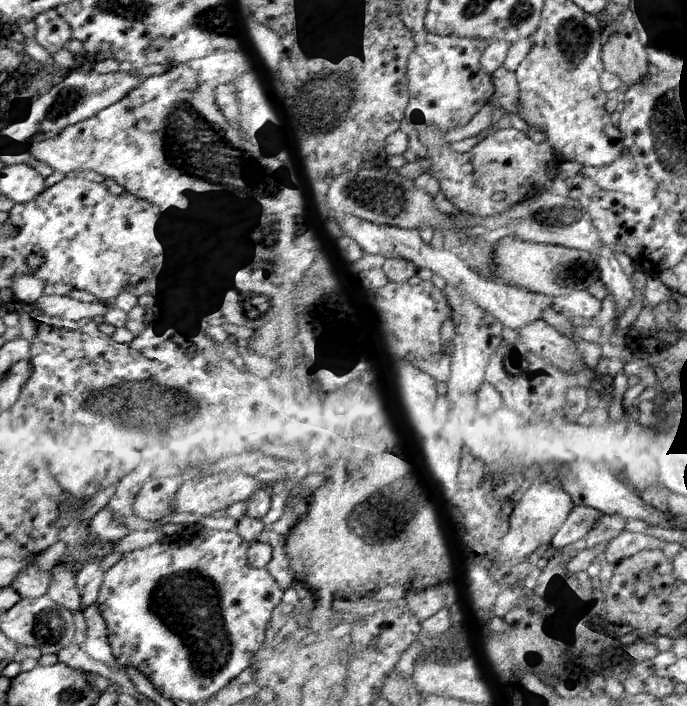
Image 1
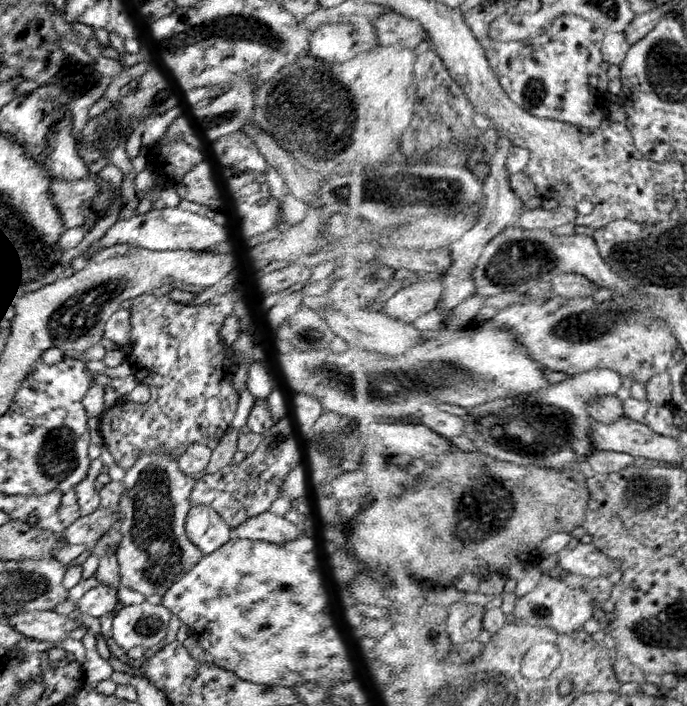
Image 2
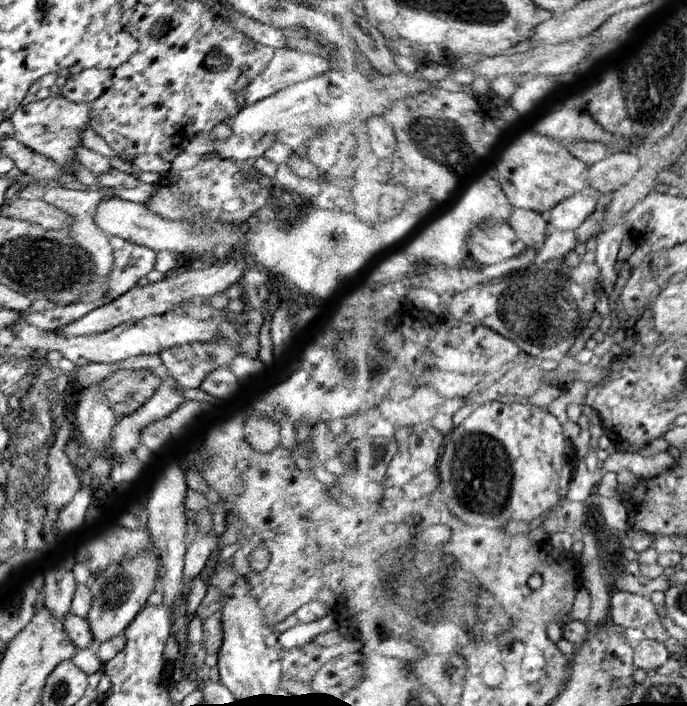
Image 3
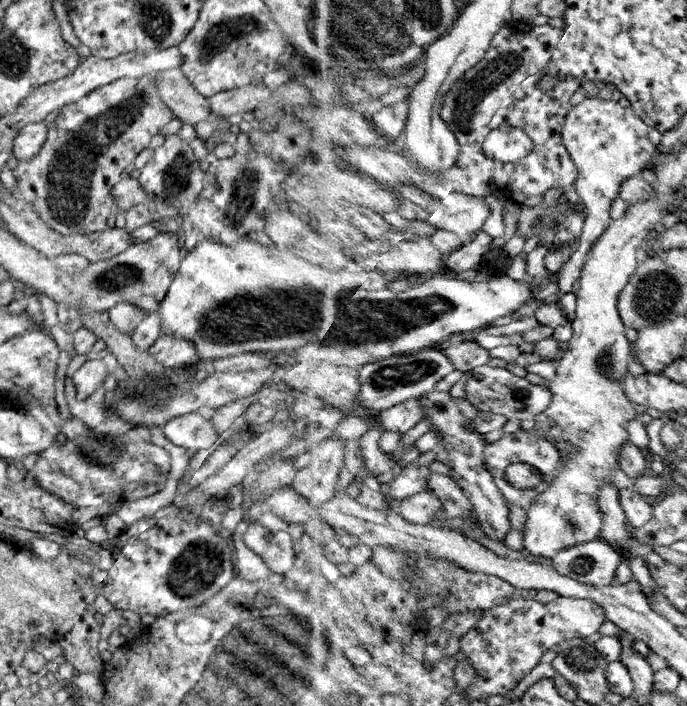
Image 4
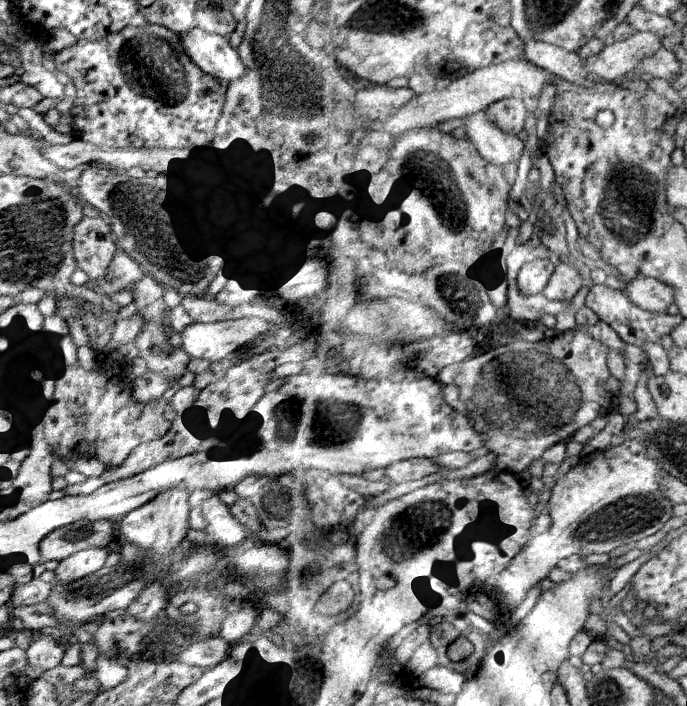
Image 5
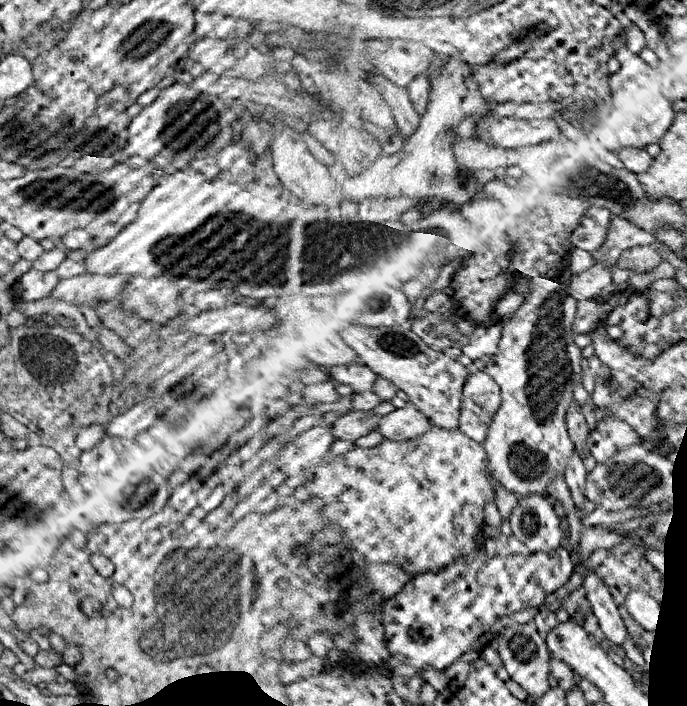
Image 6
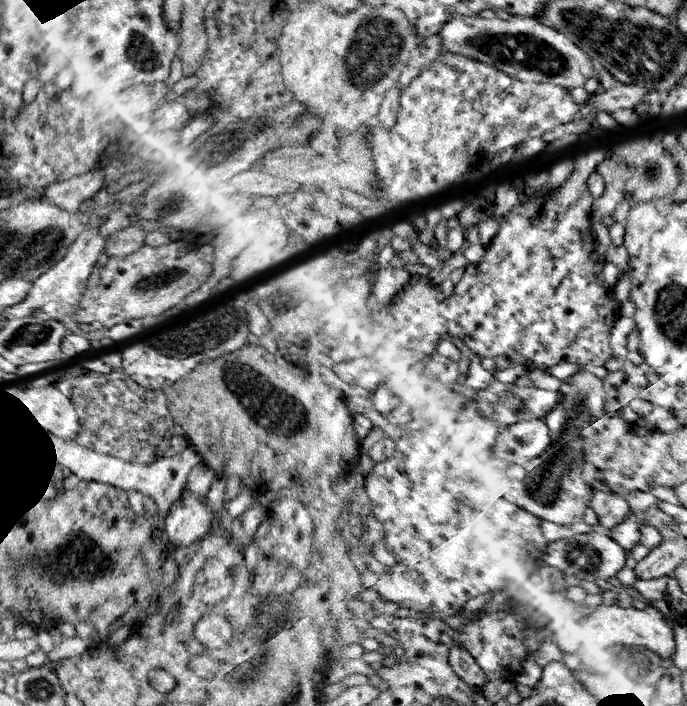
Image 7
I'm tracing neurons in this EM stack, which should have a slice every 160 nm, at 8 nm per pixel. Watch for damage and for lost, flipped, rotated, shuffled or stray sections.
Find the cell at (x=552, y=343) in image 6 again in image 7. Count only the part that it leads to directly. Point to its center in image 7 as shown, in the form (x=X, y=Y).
(x=551, y=488)

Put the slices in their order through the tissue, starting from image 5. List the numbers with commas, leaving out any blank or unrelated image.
5, 3, 4, 6, 2, 7, 1

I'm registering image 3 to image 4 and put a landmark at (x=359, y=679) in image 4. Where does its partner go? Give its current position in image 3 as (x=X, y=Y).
(x=325, y=594)

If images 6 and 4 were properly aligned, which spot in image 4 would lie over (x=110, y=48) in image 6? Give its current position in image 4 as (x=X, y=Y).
(x=110, y=116)

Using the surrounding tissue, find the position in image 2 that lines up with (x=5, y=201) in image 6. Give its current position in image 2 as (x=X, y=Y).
(x=686, y=328)

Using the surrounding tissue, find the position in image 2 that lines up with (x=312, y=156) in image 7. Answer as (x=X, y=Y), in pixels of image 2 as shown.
(x=374, y=227)

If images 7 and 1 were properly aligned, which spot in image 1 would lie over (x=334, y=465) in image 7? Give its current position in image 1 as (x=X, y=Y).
(x=316, y=565)

